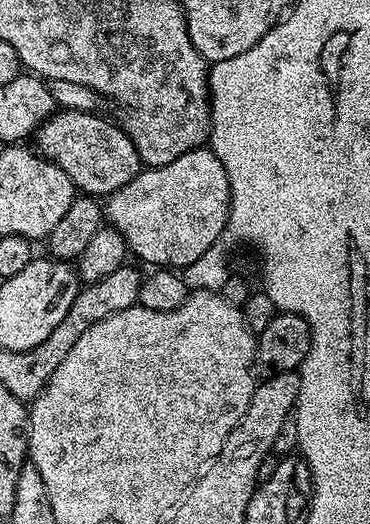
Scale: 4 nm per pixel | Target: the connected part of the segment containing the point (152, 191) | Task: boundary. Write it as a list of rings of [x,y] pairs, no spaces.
[[[202,146],[191,150],[187,154],[183,154],[179,158],[175,158],[175,162],[167,162],[167,166],[159,166],[158,168],[146,167],[138,176],[131,178],[131,182],[127,182],[127,186],[123,186],[119,190],[115,190],[104,201],[103,216],[107,221],[108,227],[111,227],[125,239],[125,247],[130,253],[133,252],[145,264],[153,264],[157,268],[168,268],[170,270],[180,270],[191,266],[191,262],[195,262],[195,258],[200,258],[202,254],[207,254],[207,250],[211,250],[213,244],[218,243],[224,237],[225,223],[229,220],[229,183],[227,182],[227,170],[223,166],[221,157],[216,156],[208,147]]]

